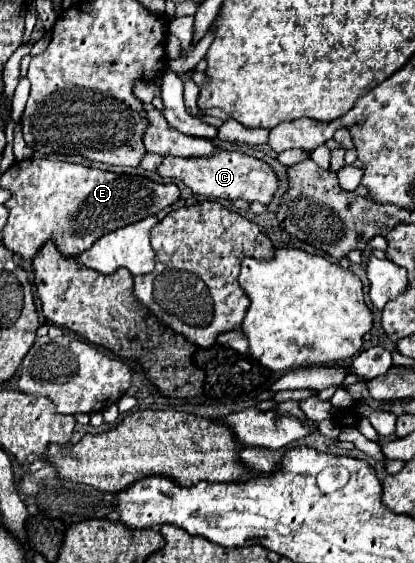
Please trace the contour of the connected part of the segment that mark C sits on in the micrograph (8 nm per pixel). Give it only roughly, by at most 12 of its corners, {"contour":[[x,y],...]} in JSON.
{"contour":[[241,152],[165,156],[163,178],[205,198],[269,204],[275,170]]}

